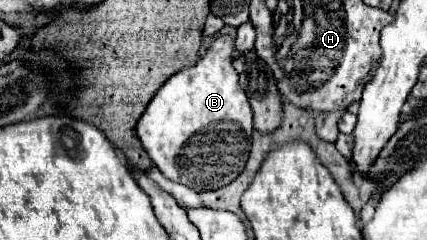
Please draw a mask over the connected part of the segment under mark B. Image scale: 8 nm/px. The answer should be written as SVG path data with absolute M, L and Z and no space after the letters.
M218 35L194 67L172 75L160 87L138 121L138 137L154 165L196 193L234 181L250 153L252 109L232 67L232 53L234 39Z

